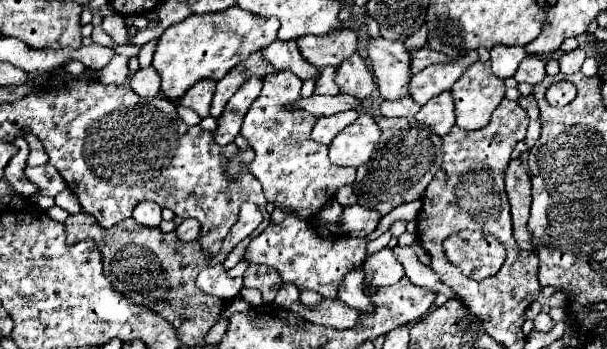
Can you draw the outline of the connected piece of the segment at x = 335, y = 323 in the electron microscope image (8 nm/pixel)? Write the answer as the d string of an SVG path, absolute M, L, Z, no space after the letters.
M324 299L320 305L312 309L304 307L298 301L290 307L290 311L298 313L310 323L318 323L324 327L336 327L336 329L352 329L354 325L358 325L358 317L362 317L358 309L352 309L342 301L330 301L330 299Z

